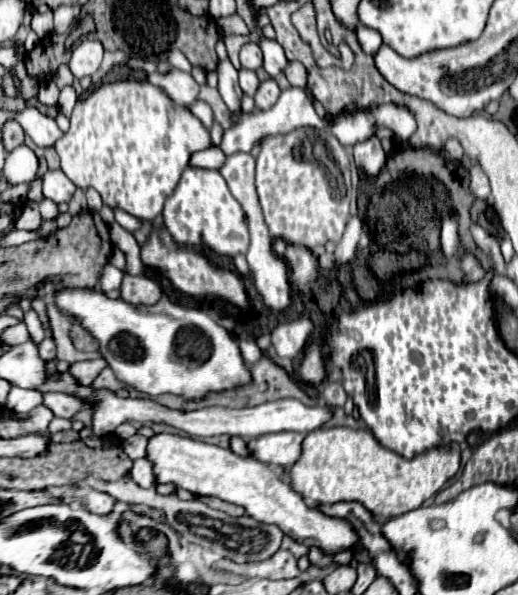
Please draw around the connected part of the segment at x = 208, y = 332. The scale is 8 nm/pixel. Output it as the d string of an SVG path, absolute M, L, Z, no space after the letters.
M70 289L60 291L54 295L56 305L60 311L78 321L84 329L88 329L100 341L100 355L108 361L110 369L126 387L136 389L138 393L156 397L162 393L180 395L188 401L202 401L208 393L230 391L236 387L246 387L252 383L250 369L240 353L238 340L224 327L220 327L214 317L201 308L182 307L174 305L168 297L160 299L156 305L142 307L142 305L128 305L122 299L108 299L102 291L94 289Z

